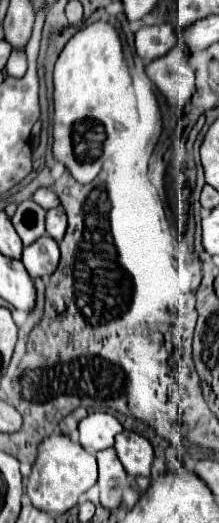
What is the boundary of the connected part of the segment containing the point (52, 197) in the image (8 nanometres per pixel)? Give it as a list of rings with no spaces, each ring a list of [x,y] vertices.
[[[38,188],[38,190],[34,192],[32,200],[34,200],[34,202],[38,202],[40,206],[44,206],[46,210],[56,208],[56,206],[60,204],[60,200],[58,200],[58,196],[56,196],[56,192],[54,192],[52,188]]]

